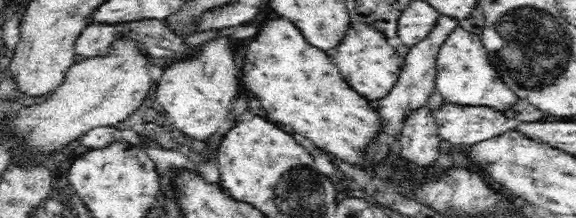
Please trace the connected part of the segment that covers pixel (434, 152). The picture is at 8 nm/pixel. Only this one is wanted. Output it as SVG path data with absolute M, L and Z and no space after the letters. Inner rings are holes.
M420 110L404 126L398 156L418 170L430 168L440 156L440 136L436 134L436 124L426 110Z

